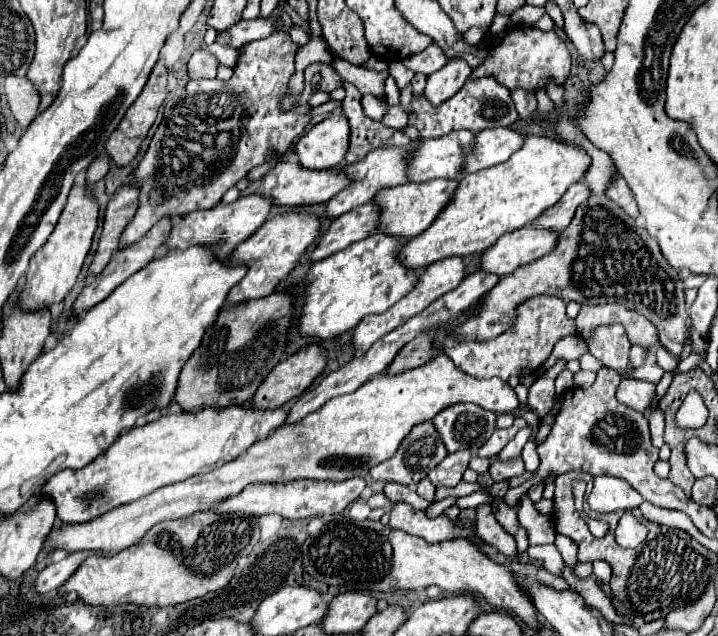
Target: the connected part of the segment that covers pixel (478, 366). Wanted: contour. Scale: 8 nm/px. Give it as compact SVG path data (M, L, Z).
M537 296L533 300L527 300L521 308L517 308L517 320L515 324L503 332L501 336L485 342L459 342L453 332L441 332L439 346L443 346L443 352L455 362L457 368L463 372L475 376L475 378L501 378L507 380L509 376L525 376L531 372L537 372L543 362L551 356L553 346L563 336L575 334L575 320L567 318L565 314L565 302L557 296Z

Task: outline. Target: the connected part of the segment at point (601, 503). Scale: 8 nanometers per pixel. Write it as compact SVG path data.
M597 476L591 498L587 498L587 502L597 512L611 512L635 508L643 502L643 496L621 478Z

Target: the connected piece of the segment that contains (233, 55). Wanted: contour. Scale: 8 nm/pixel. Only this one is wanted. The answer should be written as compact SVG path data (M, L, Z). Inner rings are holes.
M211 44L211 46L203 46L203 50L207 50L209 54L217 56L217 60L219 60L221 64L235 66L235 62L237 62L237 50L233 50L233 48L219 46L219 44Z

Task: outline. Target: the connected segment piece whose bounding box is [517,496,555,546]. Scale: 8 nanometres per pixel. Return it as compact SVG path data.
M523 496L521 506L517 510L517 516L519 516L521 526L527 530L531 546L553 544L553 540L555 540L555 528L553 528L551 516L539 514L535 510L535 504L529 500L529 496Z

